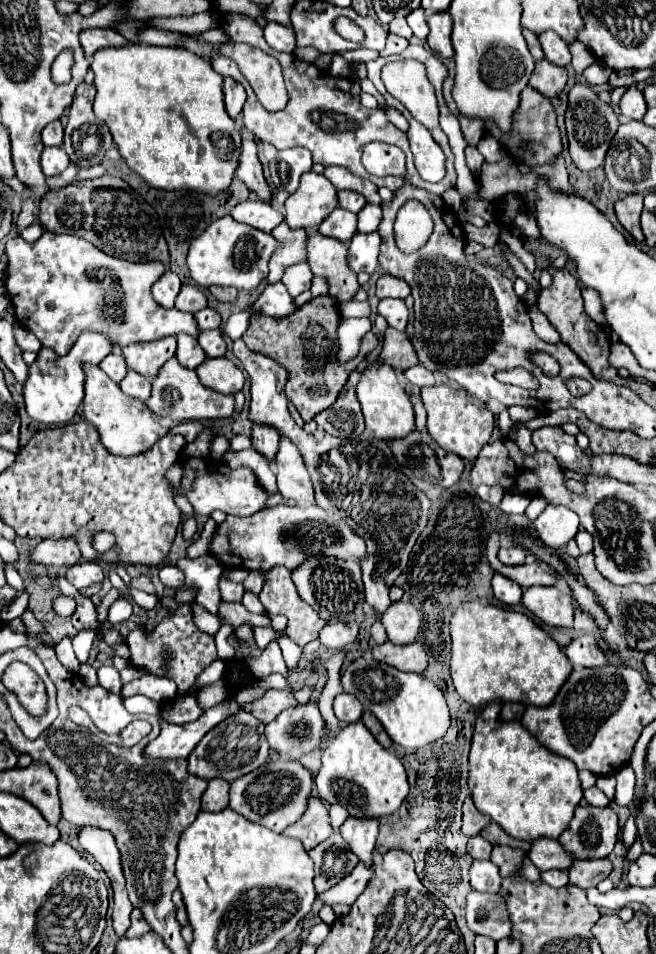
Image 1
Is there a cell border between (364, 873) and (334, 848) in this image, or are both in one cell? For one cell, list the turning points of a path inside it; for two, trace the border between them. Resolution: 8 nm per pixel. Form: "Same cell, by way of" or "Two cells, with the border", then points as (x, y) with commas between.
Two cells, with the border (318, 896), (336, 886), (343, 878), (346, 878), (360, 861)

